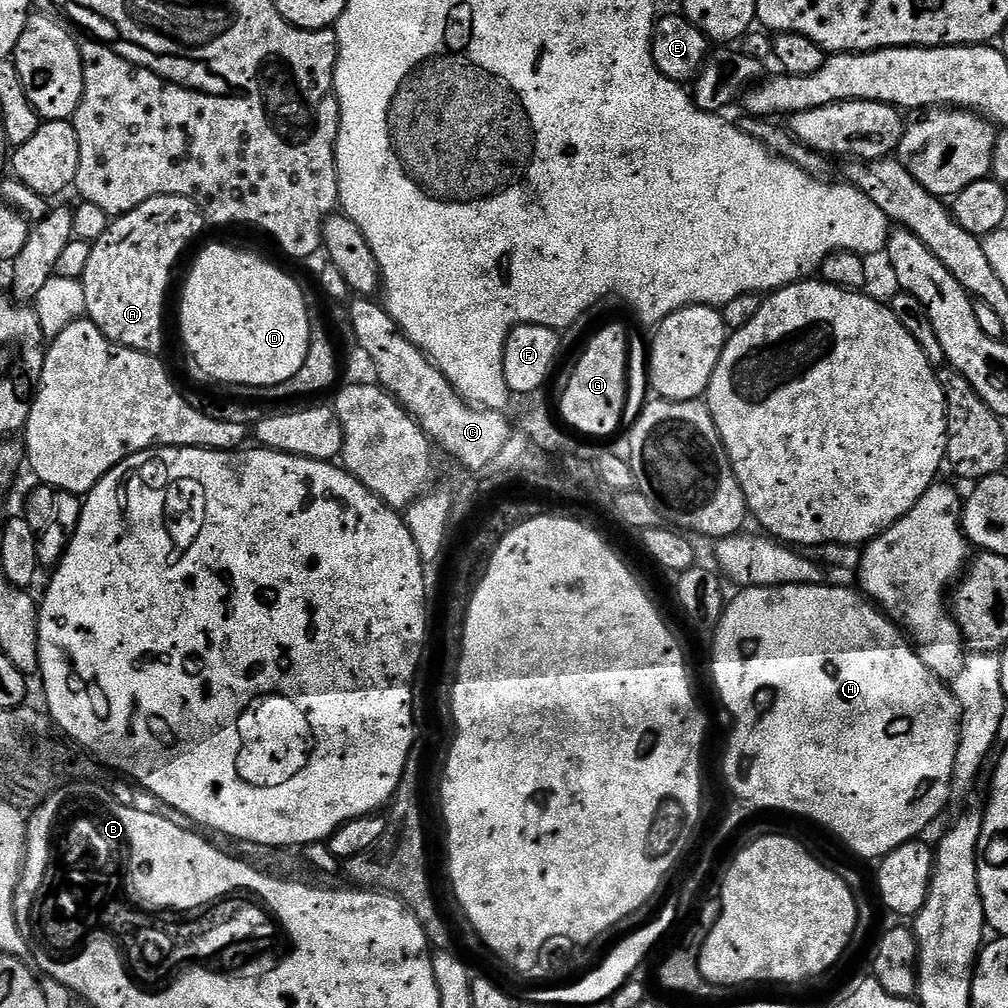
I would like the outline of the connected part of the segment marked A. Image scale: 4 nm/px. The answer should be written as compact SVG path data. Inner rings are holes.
M155 196L150 202L142 202L124 216L115 217L109 223L106 234L98 238L90 250L90 262L86 262L83 286L86 294L86 316L102 330L110 342L124 348L145 352L147 356L159 357L164 348L164 299L168 296L168 283L180 255L188 243L206 228L203 212L190 198L181 196Z

